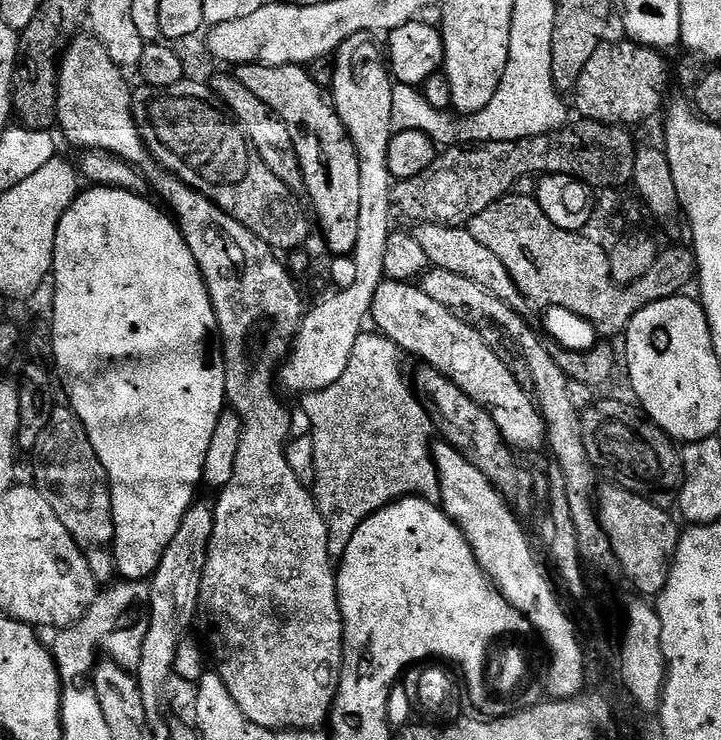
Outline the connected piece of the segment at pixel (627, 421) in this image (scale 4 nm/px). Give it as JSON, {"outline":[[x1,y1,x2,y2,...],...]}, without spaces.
{"outline":[[600,400,597,404,590,405,588,409,586,407,583,409,580,425,582,442,586,442,586,454,590,454,590,462,601,477,608,476,604,478,619,488,625,488,646,498,659,508,671,509,677,503,680,487,684,485,684,461,681,453,658,425,653,424,643,411,629,404,623,404,620,400]]}

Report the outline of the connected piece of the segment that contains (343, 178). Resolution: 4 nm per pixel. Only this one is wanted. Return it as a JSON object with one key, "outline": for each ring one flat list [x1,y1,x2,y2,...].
{"outline":[[241,64,234,75,250,94,254,94,254,98,266,102,268,109,283,122,286,130,290,130,294,150,298,150,304,188,316,207,316,216,320,219,320,228,331,255,352,256,358,242,358,158,352,139,336,113,337,105,329,99,325,89,313,82,307,67,298,64]]}

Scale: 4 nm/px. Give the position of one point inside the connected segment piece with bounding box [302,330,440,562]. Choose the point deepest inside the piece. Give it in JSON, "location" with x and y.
{"location":[372,433]}

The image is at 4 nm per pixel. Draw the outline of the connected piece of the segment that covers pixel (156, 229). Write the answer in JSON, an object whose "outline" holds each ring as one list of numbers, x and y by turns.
{"outline":[[88,186,77,195,76,201,72,203,66,210,66,214,62,214,62,222,58,222,58,234,54,242,54,258,52,259,52,275,51,283,56,283,56,293,52,296,52,316,50,315,50,323,52,325,52,356,56,360,55,371,58,373,58,380,64,383,64,392,68,395,71,411,82,422,82,426,86,430,86,434,90,438,90,446,94,446,94,454,98,454,98,458,102,462,102,466,108,475,108,489,112,492,112,517,114,518,114,542,112,543,112,556,116,559,116,571,125,581,128,582,144,582,147,581,156,572,156,568,160,564,162,554,166,550,166,546,170,546,170,542,174,539,174,534,178,534,178,526,182,526,182,518,187,514,189,508,192,507,197,499,196,487,201,487,204,478,204,467,206,466,206,450,210,450,210,438,214,438,214,430,218,426,220,416,226,410,226,374,224,373,224,349,220,347,220,338,218,322,214,314,214,306,212,299,208,293,206,282,200,273,198,262,194,262,194,254,190,254,190,246,186,246,184,235,177,228,175,219,162,211,159,207,148,201,143,200,143,195,135,192,127,192,121,188,98,188]]}

